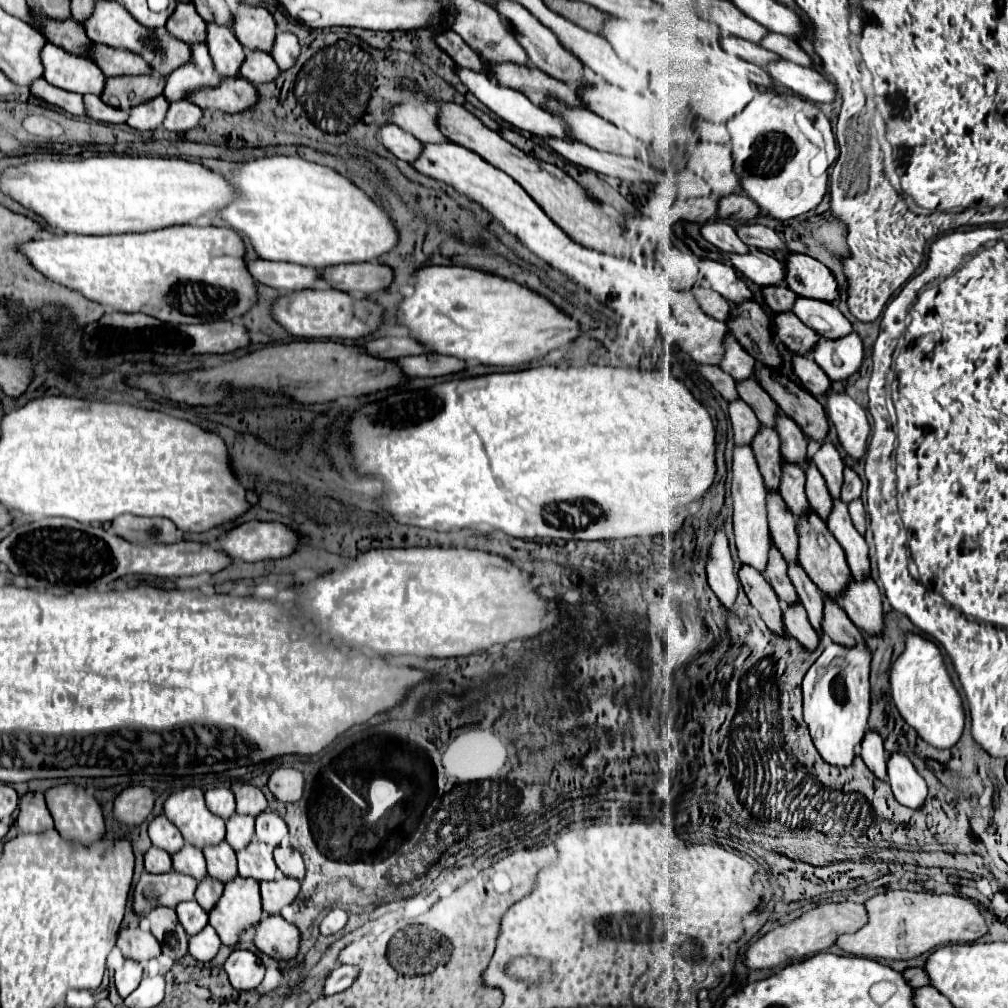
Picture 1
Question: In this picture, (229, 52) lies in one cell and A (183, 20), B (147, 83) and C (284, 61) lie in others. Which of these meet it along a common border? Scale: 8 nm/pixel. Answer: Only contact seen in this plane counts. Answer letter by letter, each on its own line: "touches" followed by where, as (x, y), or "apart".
A: touches (206, 34)
B: apart
C: apart

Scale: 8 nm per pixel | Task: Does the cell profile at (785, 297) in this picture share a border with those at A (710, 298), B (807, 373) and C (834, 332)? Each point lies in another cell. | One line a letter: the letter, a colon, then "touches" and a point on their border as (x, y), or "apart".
A: apart
B: apart
C: touches (793, 303)

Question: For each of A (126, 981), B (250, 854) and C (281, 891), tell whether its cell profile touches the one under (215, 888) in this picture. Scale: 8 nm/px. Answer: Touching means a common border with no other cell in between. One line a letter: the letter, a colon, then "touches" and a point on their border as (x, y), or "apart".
A: apart
B: apart
C: apart

